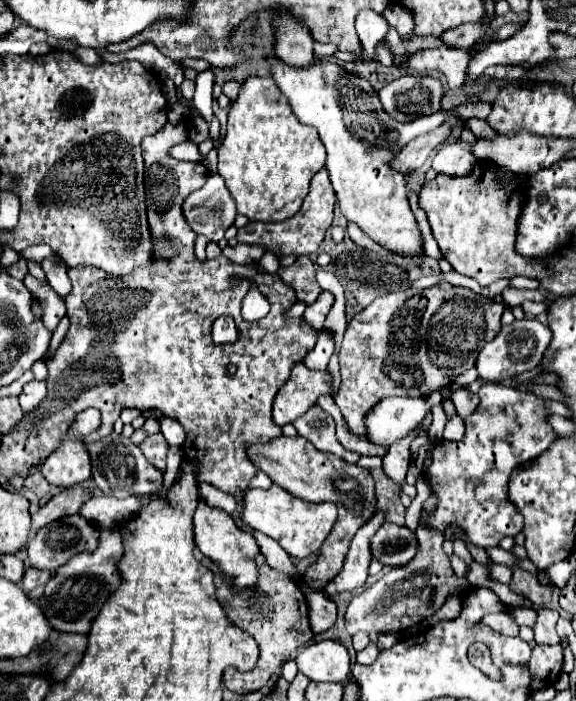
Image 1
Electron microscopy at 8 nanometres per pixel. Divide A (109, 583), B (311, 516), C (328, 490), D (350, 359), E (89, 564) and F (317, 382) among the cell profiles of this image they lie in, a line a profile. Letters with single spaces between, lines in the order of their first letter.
A E
B
C
D
F

